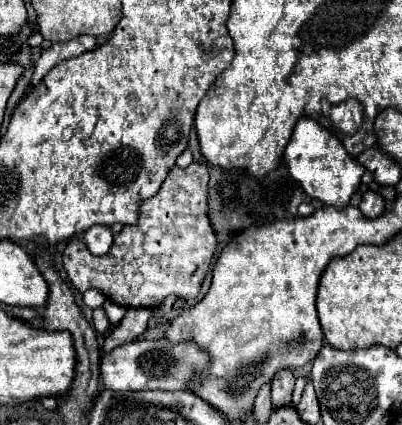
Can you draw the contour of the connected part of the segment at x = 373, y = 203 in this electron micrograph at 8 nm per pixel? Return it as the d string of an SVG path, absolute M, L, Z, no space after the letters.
M366 192L358 204L358 210L366 218L376 218L384 212L384 198L378 192Z

